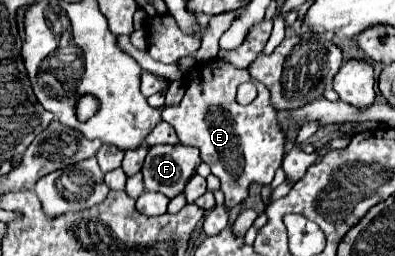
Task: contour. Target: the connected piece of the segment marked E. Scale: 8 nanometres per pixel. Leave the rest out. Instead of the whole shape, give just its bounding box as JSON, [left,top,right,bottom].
[161,60,285,208]

